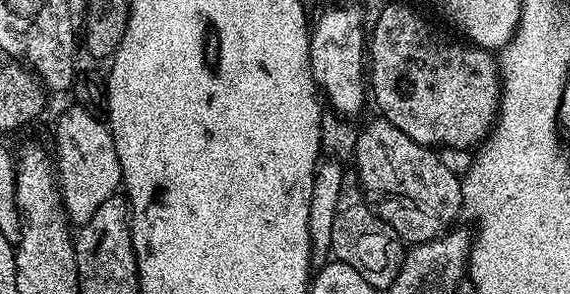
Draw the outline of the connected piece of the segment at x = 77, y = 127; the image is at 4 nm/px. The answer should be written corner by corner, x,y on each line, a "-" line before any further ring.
71,106
56,120
56,152
54,148
54,171
60,189
60,197
64,203
64,209
69,221
79,226
90,222
94,210
106,202
106,198
117,195
121,191
120,163
118,162
118,150
114,150
114,138
107,123
100,120
99,115
93,114
89,109
79,106

